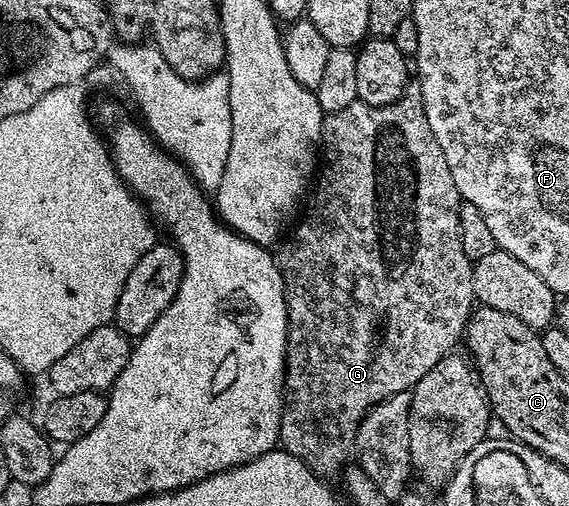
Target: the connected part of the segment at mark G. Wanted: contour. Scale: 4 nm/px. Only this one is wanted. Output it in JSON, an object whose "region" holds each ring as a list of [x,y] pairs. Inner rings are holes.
{"region":[[[408,82],[403,95],[389,105],[369,105],[356,101],[353,105],[345,105],[345,109],[324,114],[321,174],[318,179],[319,188],[315,191],[315,200],[303,224],[291,236],[288,234],[277,247],[277,262],[287,306],[287,373],[283,381],[279,443],[282,450],[297,457],[316,475],[328,477],[338,476],[352,458],[350,447],[355,443],[359,422],[370,407],[371,410],[378,408],[389,397],[410,391],[417,381],[421,381],[421,377],[425,377],[425,373],[429,373],[429,369],[433,369],[433,365],[437,365],[437,361],[456,350],[455,342],[464,338],[476,297],[473,289],[473,260],[465,257],[465,249],[461,246],[461,198],[457,185],[453,185],[453,173],[449,173],[445,153],[441,153],[441,145],[437,145],[437,137],[433,137],[433,129],[429,129],[429,117],[425,117],[418,82]]]}

